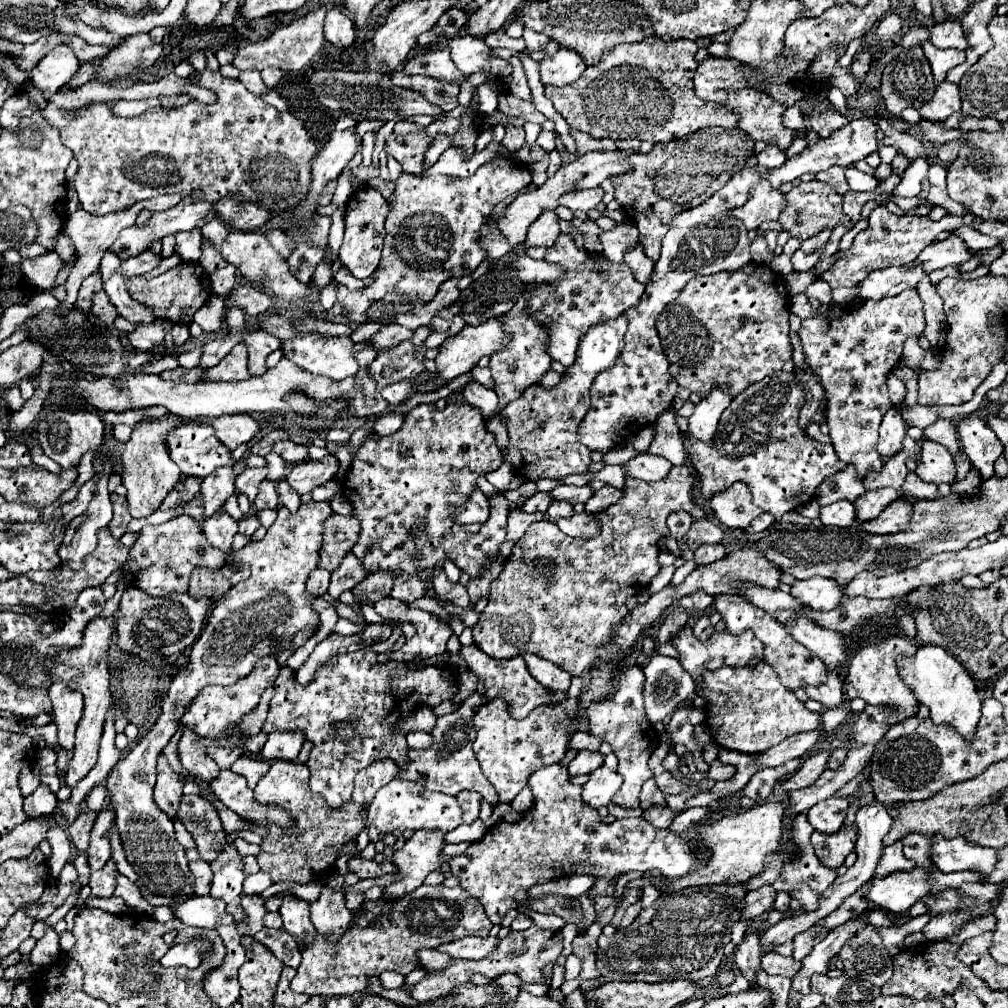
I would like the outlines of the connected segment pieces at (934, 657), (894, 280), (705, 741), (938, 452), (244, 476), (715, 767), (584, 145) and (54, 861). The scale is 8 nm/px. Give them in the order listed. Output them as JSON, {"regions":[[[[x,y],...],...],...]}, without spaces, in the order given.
{"regions":[[[[918,646],[916,654],[912,656],[902,656],[902,660],[898,660],[900,664],[900,676],[906,684],[910,684],[910,688],[916,694],[916,700],[922,702],[928,710],[930,710],[930,718],[938,724],[938,722],[946,722],[950,726],[954,726],[966,740],[970,740],[976,732],[976,724],[980,720],[980,696],[978,696],[978,688],[976,688],[976,680],[964,670],[964,666],[954,660],[954,656],[950,656],[944,648],[938,646]]],[[[902,266],[902,268],[884,268],[878,272],[870,272],[870,276],[860,282],[860,298],[880,300],[886,296],[896,296],[904,290],[916,288],[918,282],[926,278],[926,270],[916,266]]],[[[764,660],[756,666],[756,668],[732,668],[732,666],[724,666],[718,668],[714,672],[706,672],[704,674],[704,686],[698,692],[700,696],[704,696],[708,700],[708,708],[706,708],[706,724],[698,724],[694,726],[694,742],[700,748],[706,746],[716,746],[714,740],[718,742],[718,746],[722,748],[730,748],[736,752],[746,752],[746,754],[760,754],[766,752],[768,748],[780,744],[782,740],[786,740],[786,736],[794,736],[798,732],[810,732],[816,730],[820,726],[820,714],[818,712],[810,712],[804,702],[800,702],[792,690],[784,688],[778,680],[778,674],[774,672],[774,668],[770,664],[766,664]]],[[[926,440],[922,444],[922,462],[916,468],[916,474],[920,480],[926,480],[930,484],[952,484],[956,478],[956,466],[952,454],[938,442]]],[[[246,468],[238,478],[236,478],[236,490],[240,494],[246,494],[248,500],[252,502],[258,494],[260,482],[266,478],[266,468]]],[[[710,764],[710,772],[708,772],[708,778],[714,778],[714,780],[728,780],[732,774],[734,774],[734,766],[724,766],[724,764]]],[[[570,130],[572,136],[576,138],[576,146],[578,146],[578,156],[586,154],[586,152],[606,152],[606,150],[614,150],[618,148],[614,140],[610,138],[604,138],[604,140],[596,140],[596,138],[590,138],[588,134],[584,132],[578,132],[578,130]]],[[[60,826],[50,828],[48,842],[52,846],[52,856],[48,858],[48,872],[50,872],[50,876],[56,878],[60,874],[60,870],[64,868],[64,864],[70,860],[72,846],[70,846],[68,834]]]]}

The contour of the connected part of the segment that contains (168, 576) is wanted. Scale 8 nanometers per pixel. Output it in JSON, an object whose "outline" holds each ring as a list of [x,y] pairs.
{"outline":[[[176,516],[162,526],[144,526],[136,544],[130,550],[130,560],[122,568],[122,574],[130,570],[130,584],[142,588],[150,596],[166,596],[170,592],[186,592],[190,574],[194,568],[222,568],[226,564],[226,552],[208,544],[202,528],[192,516]]]}

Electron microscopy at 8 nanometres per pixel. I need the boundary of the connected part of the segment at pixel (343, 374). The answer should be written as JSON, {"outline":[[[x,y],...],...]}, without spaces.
{"outline":[[[312,334],[286,340],[282,344],[282,352],[286,358],[290,358],[294,364],[308,370],[310,374],[326,376],[336,382],[360,372],[354,342],[350,338],[322,340]]]}

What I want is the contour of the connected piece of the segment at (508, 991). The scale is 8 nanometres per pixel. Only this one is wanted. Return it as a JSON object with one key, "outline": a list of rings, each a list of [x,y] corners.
{"outline":[[[502,974],[502,976],[498,976],[496,978],[496,982],[502,986],[502,994],[508,998],[514,998],[516,996],[516,992],[520,992],[520,986],[522,986],[522,980],[520,980],[520,976],[514,976],[514,974]]]}

